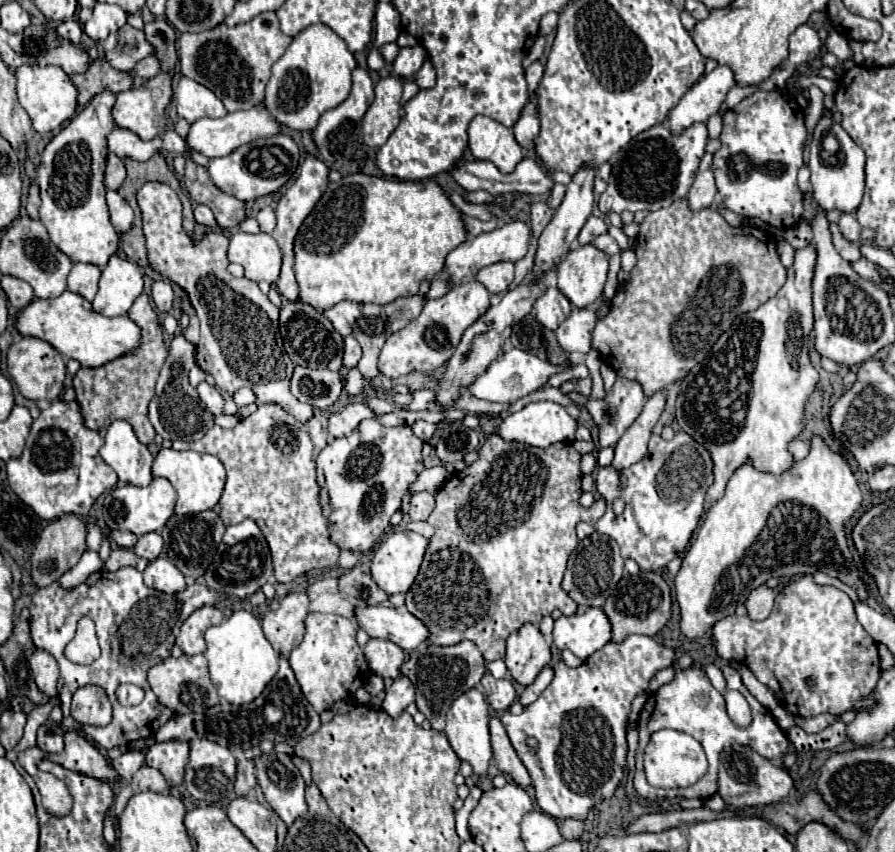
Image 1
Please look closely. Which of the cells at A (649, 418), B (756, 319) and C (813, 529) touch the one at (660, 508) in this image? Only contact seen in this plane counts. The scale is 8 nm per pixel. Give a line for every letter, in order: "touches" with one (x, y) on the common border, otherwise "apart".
A: touches (636, 461)
B: touches (710, 457)
C: touches (695, 532)

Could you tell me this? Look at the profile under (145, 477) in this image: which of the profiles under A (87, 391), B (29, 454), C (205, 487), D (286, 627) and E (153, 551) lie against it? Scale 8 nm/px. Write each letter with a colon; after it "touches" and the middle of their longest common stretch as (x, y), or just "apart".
A: touches (131, 427)
B: touches (107, 463)
C: touches (152, 465)
D: apart
E: apart

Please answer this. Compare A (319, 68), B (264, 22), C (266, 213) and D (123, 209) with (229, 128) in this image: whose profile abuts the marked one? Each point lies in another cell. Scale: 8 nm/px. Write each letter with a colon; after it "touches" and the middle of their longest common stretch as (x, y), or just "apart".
A: touches (273, 115)
B: touches (245, 109)
C: apart
D: apart

